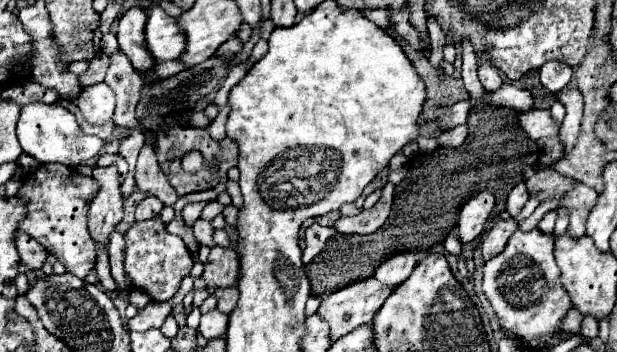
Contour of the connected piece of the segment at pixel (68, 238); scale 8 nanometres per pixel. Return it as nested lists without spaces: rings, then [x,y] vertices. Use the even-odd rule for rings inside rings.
[[[40,164],[36,172],[32,172],[20,186],[18,198],[28,208],[24,220],[20,222],[20,230],[38,240],[48,252],[52,252],[68,272],[78,278],[86,278],[86,274],[94,268],[96,252],[94,242],[88,232],[88,210],[86,202],[94,198],[98,184],[94,178],[82,176],[76,168],[68,168],[64,164]]]

